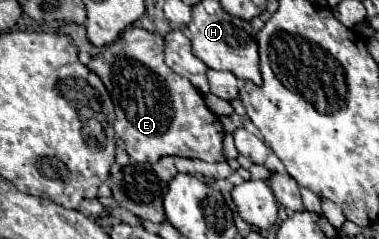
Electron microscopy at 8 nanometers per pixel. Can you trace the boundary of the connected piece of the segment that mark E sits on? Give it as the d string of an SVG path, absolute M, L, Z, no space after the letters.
M130 26L122 32L122 36L110 44L104 52L94 56L88 64L88 68L100 76L106 90L110 92L110 98L114 102L116 120L114 120L114 132L116 132L116 146L126 150L128 156L134 162L156 162L162 156L182 156L182 158L196 158L204 162L222 162L222 140L224 130L222 122L216 114L212 114L206 108L204 96L188 82L188 78L178 76L172 72L164 62L164 40L160 34L152 34L144 28Z

